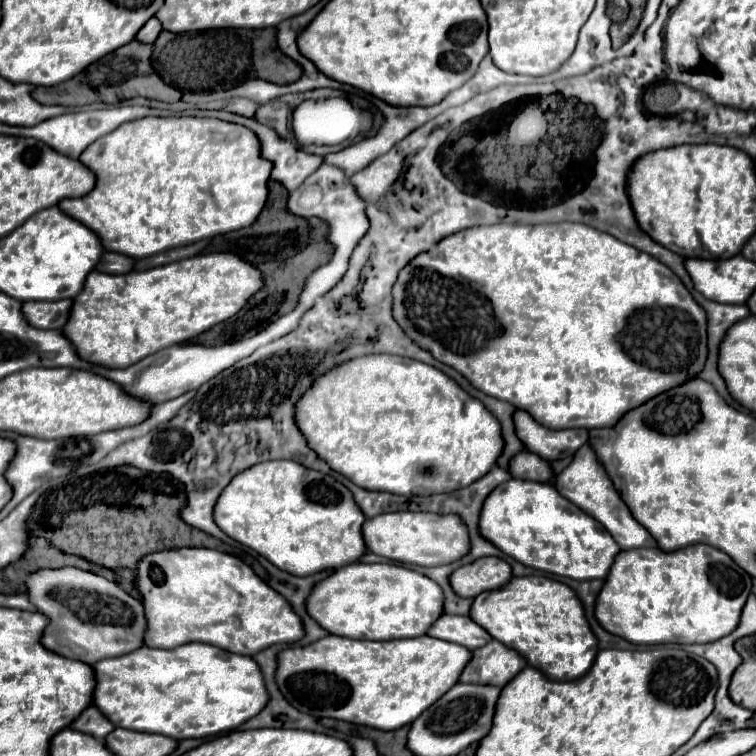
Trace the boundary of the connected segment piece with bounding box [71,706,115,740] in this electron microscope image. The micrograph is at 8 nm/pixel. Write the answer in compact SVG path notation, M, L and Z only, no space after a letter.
M89 706L89 708L71 724L71 728L77 728L77 730L81 730L81 732L85 732L85 734L91 734L91 736L95 736L97 740L105 740L105 736L115 730L115 726L111 724L111 720L109 720L103 712L99 712L97 706Z

